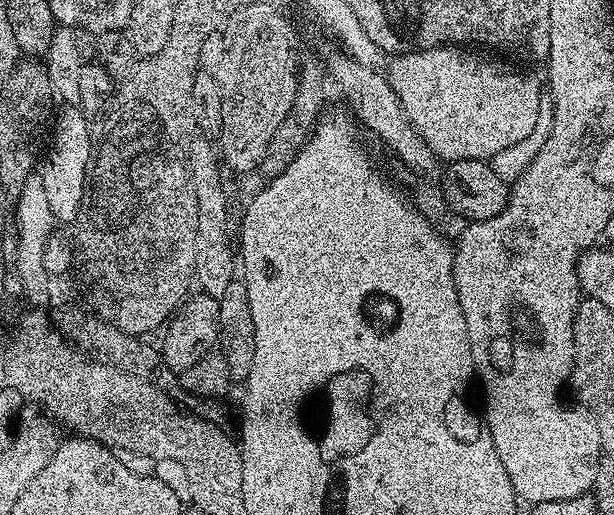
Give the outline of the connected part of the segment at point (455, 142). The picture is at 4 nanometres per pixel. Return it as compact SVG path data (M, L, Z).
M444 45L424 51L404 51L396 54L391 68L385 71L391 88L397 93L407 119L415 127L425 144L437 159L456 163L462 159L490 161L501 149L525 141L533 129L537 129L537 117L541 113L544 92L539 92L539 83L531 75L522 75L495 59L474 55L474 50L459 45Z

